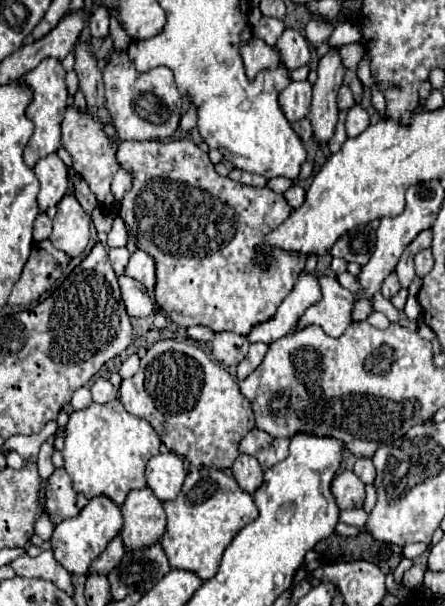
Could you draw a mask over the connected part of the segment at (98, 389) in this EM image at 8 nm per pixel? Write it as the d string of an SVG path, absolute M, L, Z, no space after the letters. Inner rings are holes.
M96 379L94 385L90 387L90 391L92 391L92 399L100 405L118 397L118 391L112 387L112 383L108 379Z

